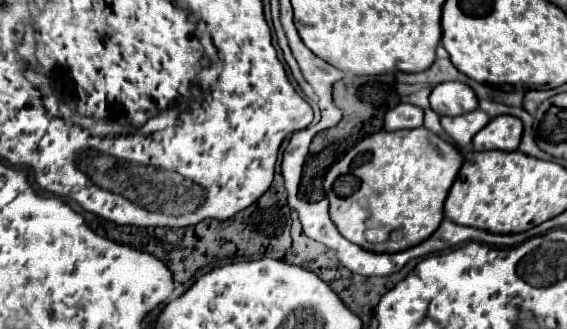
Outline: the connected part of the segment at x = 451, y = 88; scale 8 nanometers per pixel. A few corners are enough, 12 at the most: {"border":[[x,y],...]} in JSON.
{"border":[[448,81],[432,89],[430,105],[440,117],[478,107],[468,85]]}

